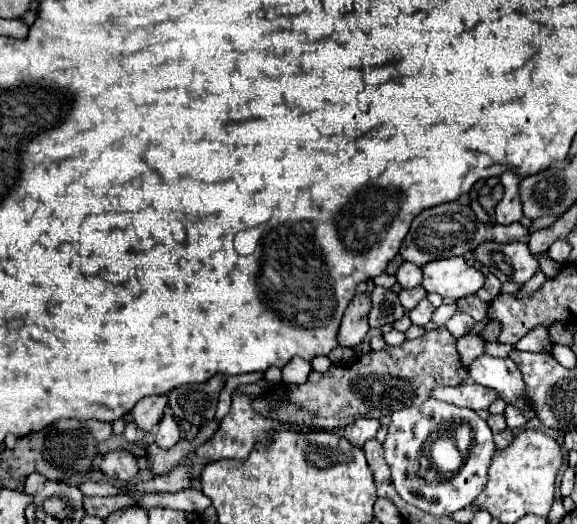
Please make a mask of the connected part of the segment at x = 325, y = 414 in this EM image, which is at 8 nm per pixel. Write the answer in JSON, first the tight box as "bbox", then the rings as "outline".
{"bbox":[270,327,466,431],"outline":[[[438,327],[434,331],[426,331],[422,337],[414,341],[404,341],[400,347],[386,347],[382,351],[370,351],[366,355],[360,355],[356,363],[350,367],[332,365],[326,373],[316,373],[308,377],[308,383],[302,383],[300,387],[288,387],[290,403],[270,403],[270,417],[278,421],[296,421],[296,423],[308,423],[316,425],[320,429],[330,431],[342,431],[346,425],[354,423],[362,417],[374,417],[380,419],[384,415],[392,415],[400,407],[408,405],[420,405],[430,397],[430,391],[438,385],[462,385],[466,379],[466,369],[460,363],[460,355],[456,351],[456,339],[448,333],[446,327]]]}

